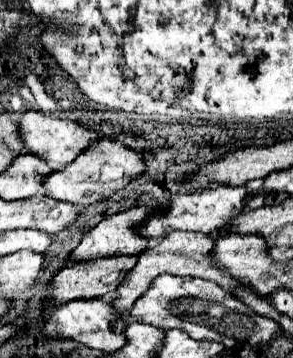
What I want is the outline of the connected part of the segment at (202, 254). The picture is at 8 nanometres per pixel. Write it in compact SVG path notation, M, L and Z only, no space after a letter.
M171 231L169 235L165 235L157 245L153 245L151 249L145 249L139 255L137 265L133 267L133 271L129 271L129 275L125 277L125 283L121 283L121 289L117 289L119 297L111 301L111 307L115 311L129 311L133 307L133 303L149 289L151 281L157 275L169 273L169 275L187 275L187 277L199 277L199 279L207 279L217 283L219 287L231 289L231 287L239 287L241 283L237 283L235 279L231 279L229 275L225 275L223 271L219 271L215 265L211 265L209 261L209 253L213 249L213 241L207 235L201 233L183 233L183 231Z

